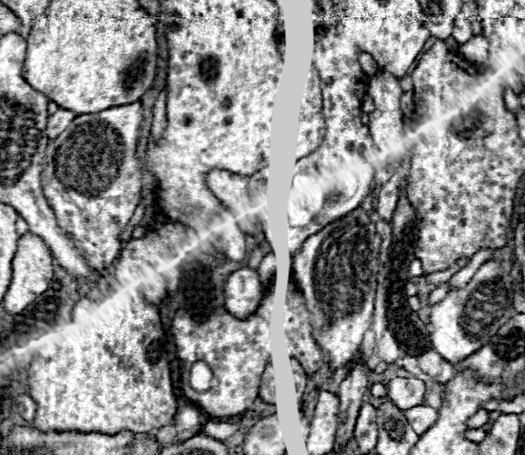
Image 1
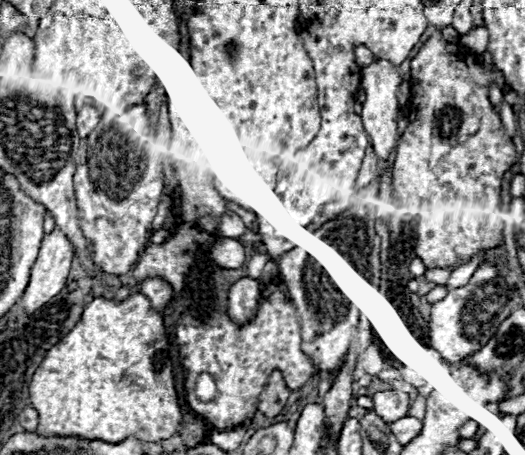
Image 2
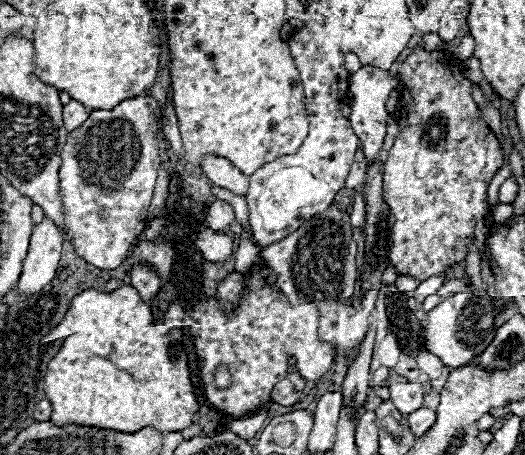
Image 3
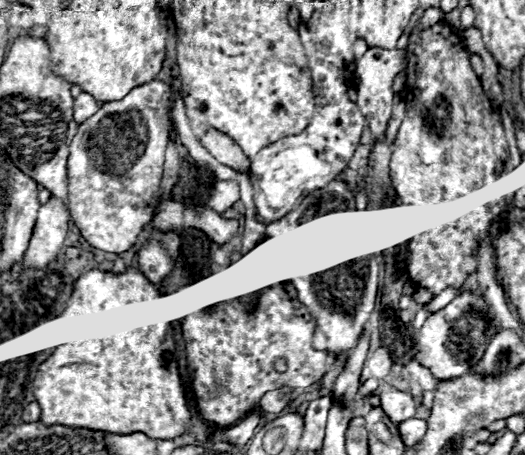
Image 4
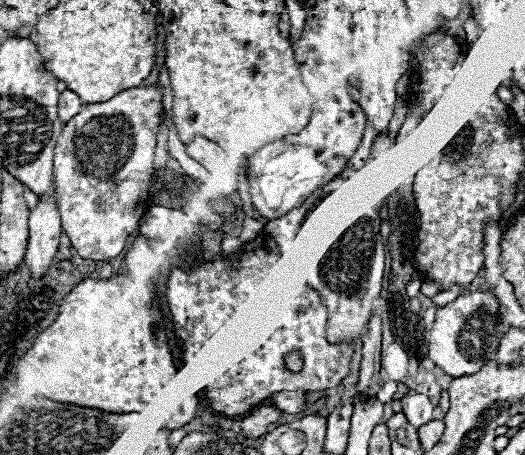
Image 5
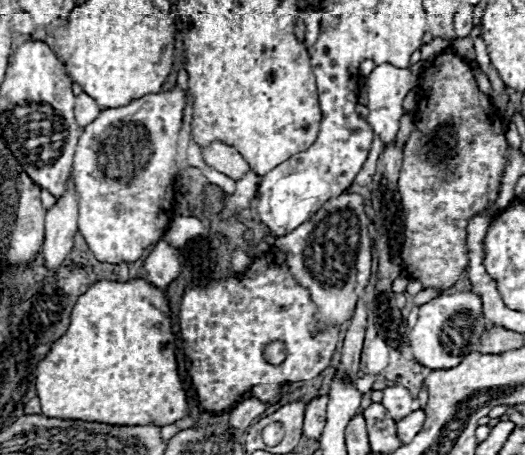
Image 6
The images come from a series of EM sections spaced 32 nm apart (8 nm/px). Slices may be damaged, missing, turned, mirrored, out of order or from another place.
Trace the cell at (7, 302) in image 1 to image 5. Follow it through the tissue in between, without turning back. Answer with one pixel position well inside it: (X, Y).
(46, 222)

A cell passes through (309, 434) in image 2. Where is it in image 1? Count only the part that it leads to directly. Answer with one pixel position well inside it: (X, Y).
(326, 423)

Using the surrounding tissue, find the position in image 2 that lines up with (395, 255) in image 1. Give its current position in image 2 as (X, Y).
(395, 254)

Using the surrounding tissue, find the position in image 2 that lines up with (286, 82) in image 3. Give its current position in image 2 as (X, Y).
(300, 74)

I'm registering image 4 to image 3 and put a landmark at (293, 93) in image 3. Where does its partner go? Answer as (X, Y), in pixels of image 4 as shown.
(300, 78)

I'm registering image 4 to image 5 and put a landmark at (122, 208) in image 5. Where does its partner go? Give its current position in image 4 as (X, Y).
(136, 203)

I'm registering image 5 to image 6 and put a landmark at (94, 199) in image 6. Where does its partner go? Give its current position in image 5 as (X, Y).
(76, 193)

